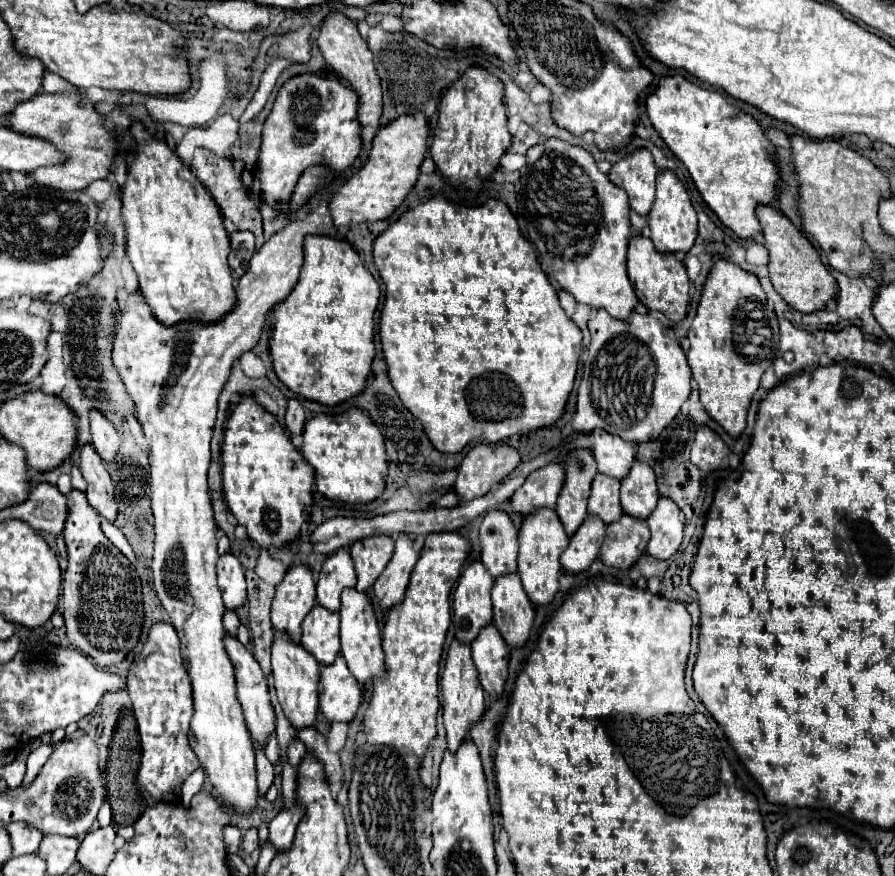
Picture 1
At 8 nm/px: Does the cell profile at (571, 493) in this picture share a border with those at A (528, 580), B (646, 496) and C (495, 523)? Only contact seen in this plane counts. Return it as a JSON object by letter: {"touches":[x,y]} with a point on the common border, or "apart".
{"A":{"touches":[561,523]},"B":"apart","C":"apart"}

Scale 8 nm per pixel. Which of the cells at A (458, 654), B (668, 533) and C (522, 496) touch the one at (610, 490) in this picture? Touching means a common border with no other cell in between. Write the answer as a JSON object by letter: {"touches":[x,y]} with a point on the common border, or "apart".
{"A":"apart","B":"apart","C":"apart"}

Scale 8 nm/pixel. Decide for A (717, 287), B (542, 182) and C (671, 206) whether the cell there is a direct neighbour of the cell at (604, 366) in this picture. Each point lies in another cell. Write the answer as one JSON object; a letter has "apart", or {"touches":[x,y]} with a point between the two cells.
{"A":{"touches":[689,369]},"B":{"touches":[614,317]},"C":"apart"}

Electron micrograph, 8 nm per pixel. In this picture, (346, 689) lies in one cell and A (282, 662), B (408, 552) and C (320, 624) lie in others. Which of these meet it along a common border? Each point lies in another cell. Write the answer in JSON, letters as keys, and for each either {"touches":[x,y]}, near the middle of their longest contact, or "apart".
{"A":{"touches":[318,685]},"B":"apart","C":{"touches":[332,663]}}

